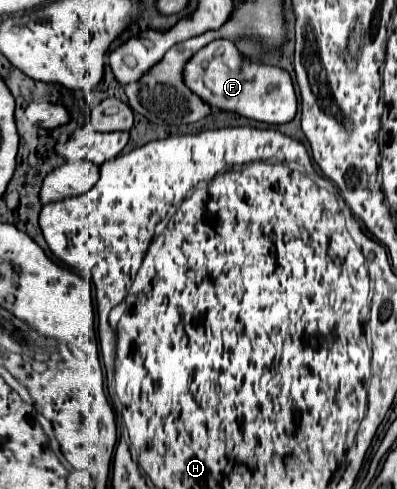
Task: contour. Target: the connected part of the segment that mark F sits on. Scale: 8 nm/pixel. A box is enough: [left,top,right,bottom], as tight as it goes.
[184,39,298,123]

